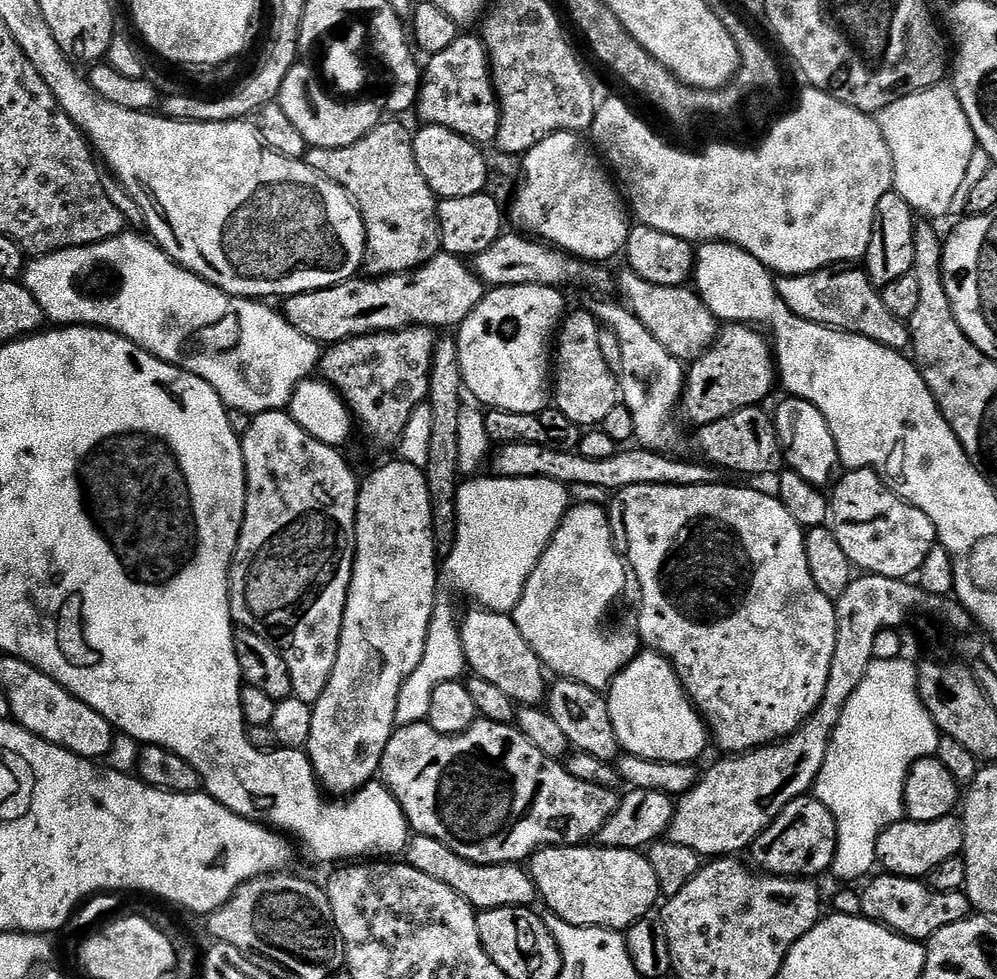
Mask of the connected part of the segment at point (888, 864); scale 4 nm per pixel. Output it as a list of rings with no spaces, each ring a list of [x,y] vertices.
[[[955,815],[943,816],[934,822],[899,820],[886,828],[876,843],[876,859],[885,873],[913,878],[927,877],[934,866],[946,862],[946,858],[961,855],[963,851],[964,825]]]

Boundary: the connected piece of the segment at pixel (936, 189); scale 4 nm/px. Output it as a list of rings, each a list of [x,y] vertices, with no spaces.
[[[944,87],[915,92],[878,113],[882,138],[886,138],[892,159],[892,187],[912,207],[913,213],[920,215],[921,212],[924,218],[944,216],[951,210],[960,187],[962,192],[969,179],[972,155],[978,152],[970,118],[962,110],[955,87]]]

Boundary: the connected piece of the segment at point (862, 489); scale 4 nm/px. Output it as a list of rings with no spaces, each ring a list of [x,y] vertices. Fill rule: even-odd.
[[[854,468],[843,473],[845,476],[840,481],[835,481],[836,489],[830,492],[828,501],[828,524],[832,529],[834,538],[838,538],[838,546],[846,550],[846,558],[861,573],[873,576],[885,576],[895,580],[908,580],[910,574],[919,573],[922,562],[926,560],[926,554],[930,554],[932,548],[937,547],[936,527],[922,510],[918,510],[912,504],[907,504],[901,496],[896,495],[887,483],[882,479],[879,471],[870,468]]]

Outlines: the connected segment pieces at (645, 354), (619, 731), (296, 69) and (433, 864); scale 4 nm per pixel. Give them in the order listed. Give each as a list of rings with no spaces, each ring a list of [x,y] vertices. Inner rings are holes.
[[[623,303],[620,304],[600,304],[597,306],[597,308],[594,308],[594,315],[599,321],[601,325],[605,329],[612,328],[612,332],[614,335],[616,335],[616,340],[618,343],[620,343],[620,368],[618,364],[618,372],[619,372],[619,380],[618,384],[619,387],[622,389],[622,404],[624,407],[624,404],[626,407],[628,407],[628,412],[630,415],[632,415],[632,428],[634,431],[636,431],[636,436],[641,445],[646,448],[651,448],[653,450],[668,450],[668,447],[671,446],[672,443],[676,440],[676,428],[674,425],[672,425],[672,415],[677,415],[678,412],[678,405],[681,403],[682,395],[684,392],[684,382],[686,379],[686,368],[681,361],[677,360],[676,357],[670,355],[668,351],[666,350],[666,346],[662,346],[662,342],[658,342],[658,338],[654,338],[654,334],[650,334],[650,330],[646,330],[646,326],[642,326],[642,322],[631,312]]]
[[[640,650],[629,664],[627,661],[608,685],[606,699],[616,740],[627,755],[691,764],[699,761],[704,747],[710,744],[703,716],[688,699],[672,664],[658,652]]]
[[[303,62],[293,64],[292,74],[287,78],[287,84],[281,86],[278,102],[282,110],[286,110],[286,118],[294,122],[294,127],[302,133],[302,138],[306,138],[306,142],[313,148],[350,146],[354,141],[361,140],[368,132],[374,131],[376,125],[381,123],[380,108],[376,104],[348,105],[339,104],[336,100],[312,104],[312,98],[320,98],[324,92],[314,79],[313,69],[308,69]]]
[[[413,835],[406,849],[406,863],[414,870],[422,870],[430,878],[450,886],[460,897],[472,905],[473,909],[523,908],[537,899],[538,893],[531,875],[523,872],[520,864],[475,864],[442,846],[438,838]]]

